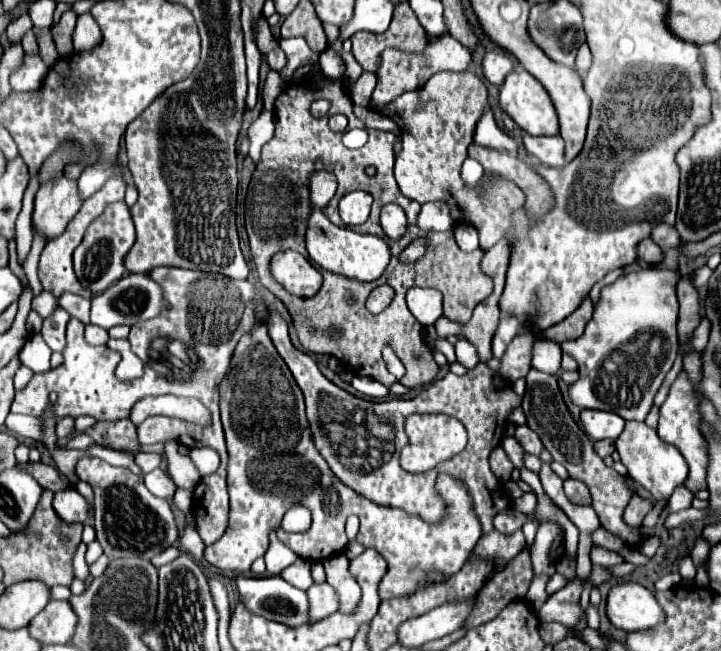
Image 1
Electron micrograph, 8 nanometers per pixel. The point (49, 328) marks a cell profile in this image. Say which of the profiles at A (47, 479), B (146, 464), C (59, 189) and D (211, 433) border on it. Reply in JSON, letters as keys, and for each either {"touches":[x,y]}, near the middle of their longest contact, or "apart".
{"A":"apart","B":"apart","C":"apart","D":{"touches":[65,335]}}

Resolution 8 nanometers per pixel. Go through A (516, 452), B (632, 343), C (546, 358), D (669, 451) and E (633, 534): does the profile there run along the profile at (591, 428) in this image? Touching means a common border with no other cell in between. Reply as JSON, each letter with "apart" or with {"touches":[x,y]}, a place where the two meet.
{"A":"apart","B":{"touches":[605,410]},"C":"apart","D":{"touches":[622,430]},"E":{"touches":[586,432]}}

